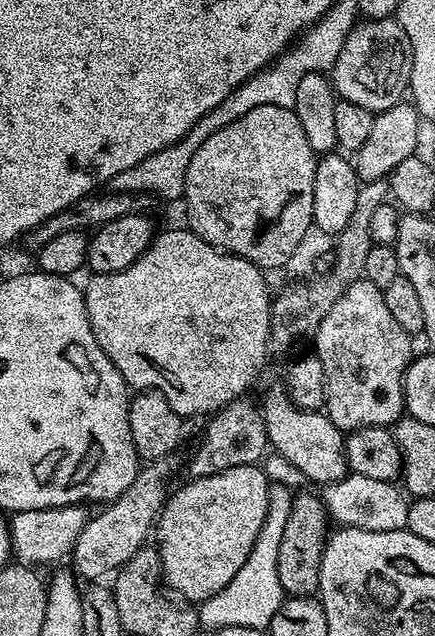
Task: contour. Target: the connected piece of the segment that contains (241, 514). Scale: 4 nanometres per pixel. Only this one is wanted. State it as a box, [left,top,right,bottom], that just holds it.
[154,464,270,602]

